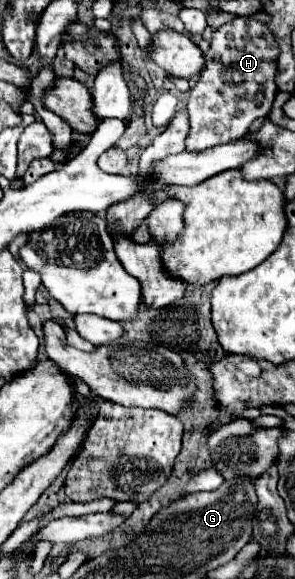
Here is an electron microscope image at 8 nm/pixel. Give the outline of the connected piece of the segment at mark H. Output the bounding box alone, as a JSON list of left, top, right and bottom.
[187,17,279,151]

